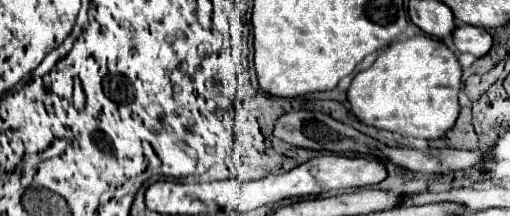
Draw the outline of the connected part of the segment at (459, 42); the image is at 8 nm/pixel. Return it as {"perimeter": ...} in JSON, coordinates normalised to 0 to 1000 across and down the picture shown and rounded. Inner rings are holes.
{"perimeter":[[[900,116],[888,144],[888,199],[900,245],[924,245],[931,264],[947,264],[963,227],[963,162],[939,125]]]}

